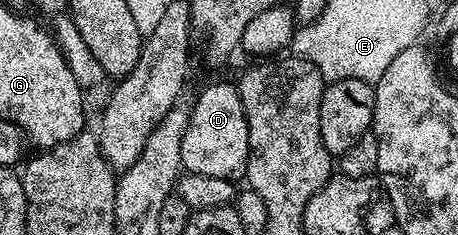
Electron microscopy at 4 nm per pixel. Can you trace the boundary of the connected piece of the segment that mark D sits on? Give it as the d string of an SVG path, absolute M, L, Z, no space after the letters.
M233 82L214 83L211 87L204 88L199 93L198 100L194 105L192 104L190 120L183 137L182 167L192 175L237 180L239 177L245 176L248 160L250 160L250 130L237 86Z

